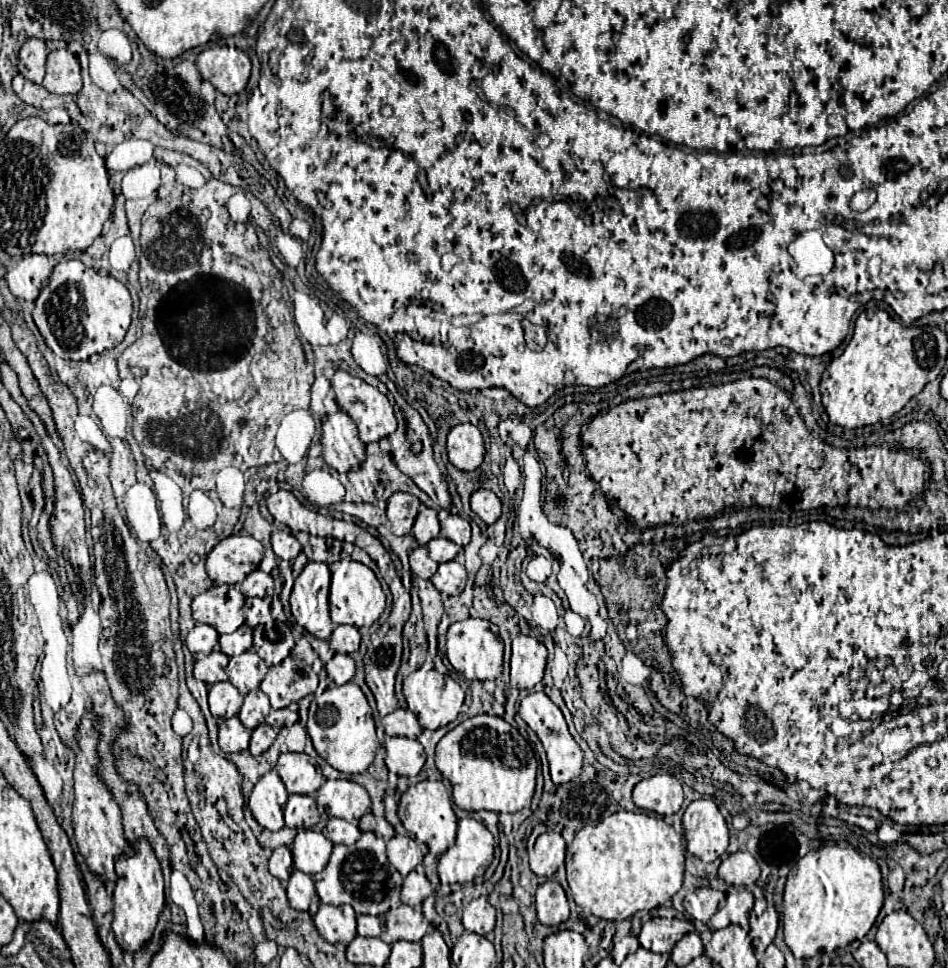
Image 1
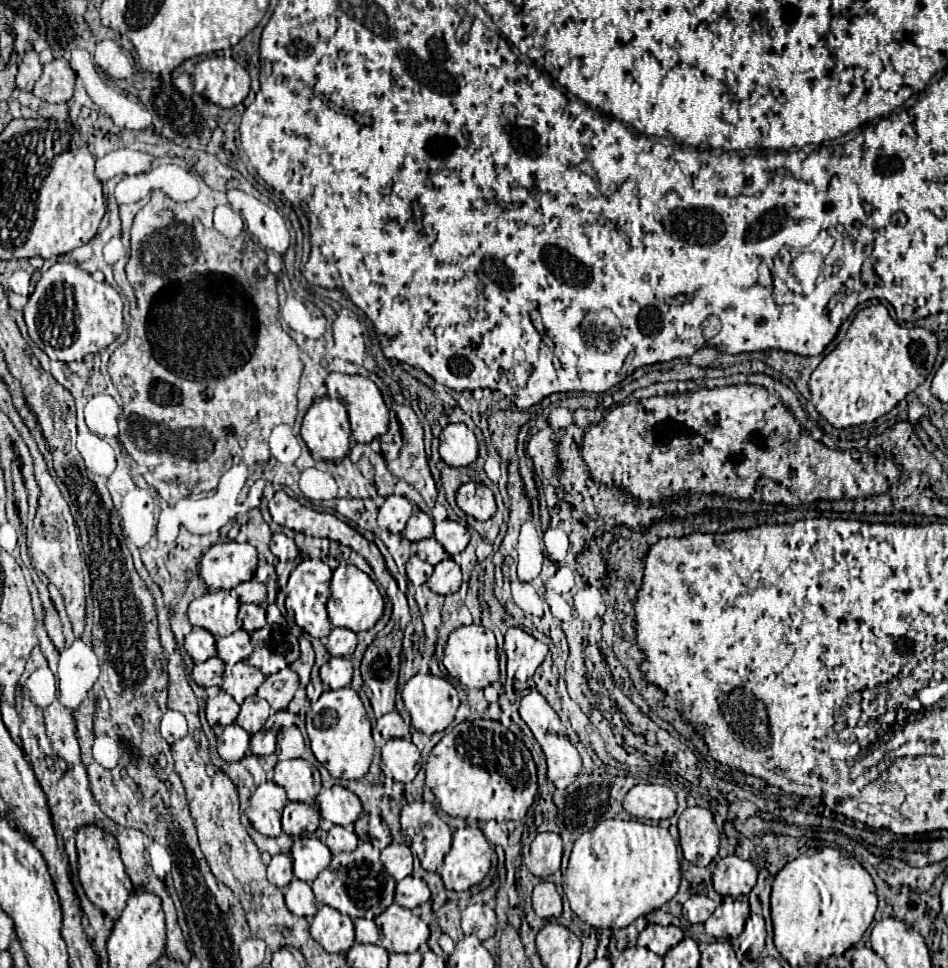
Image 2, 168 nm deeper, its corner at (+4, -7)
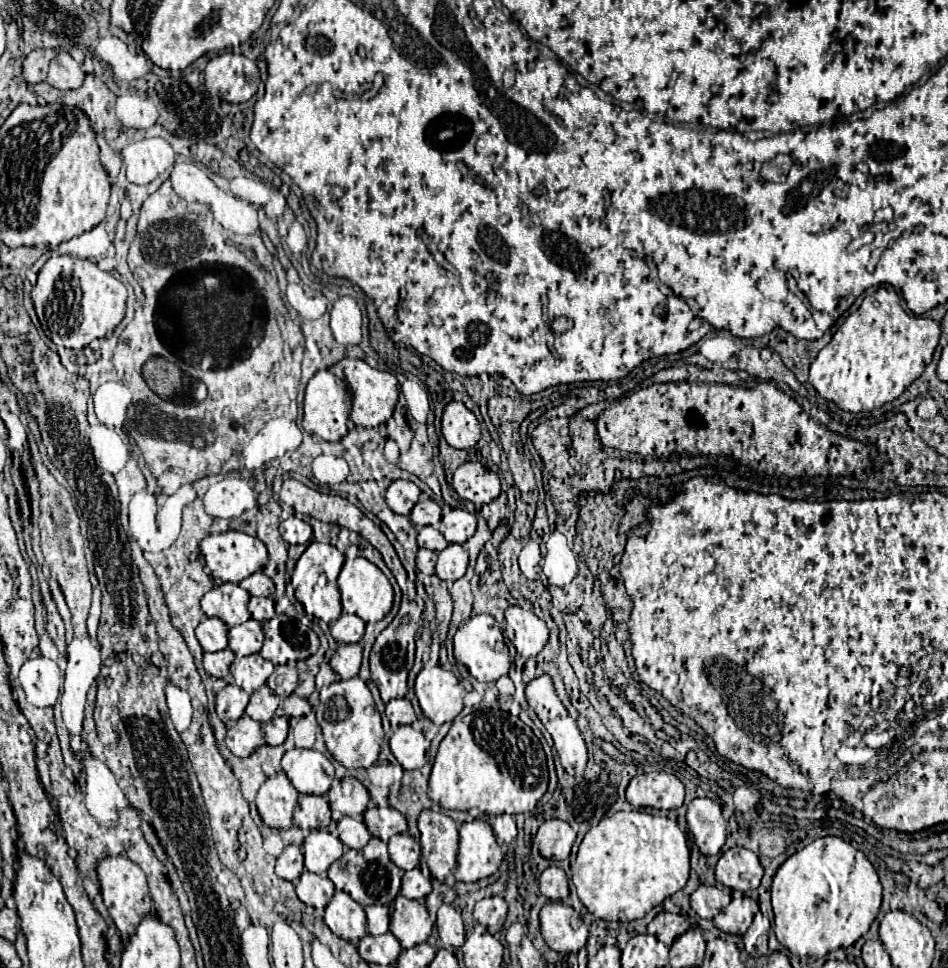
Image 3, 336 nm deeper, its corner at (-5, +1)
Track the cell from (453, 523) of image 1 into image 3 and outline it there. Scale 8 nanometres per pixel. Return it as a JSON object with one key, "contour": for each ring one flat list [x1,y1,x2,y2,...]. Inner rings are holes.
{"contour":[[454,508,442,516,440,522,440,532,448,542,454,544,464,544,470,540,476,532,476,516,470,514,468,510]]}

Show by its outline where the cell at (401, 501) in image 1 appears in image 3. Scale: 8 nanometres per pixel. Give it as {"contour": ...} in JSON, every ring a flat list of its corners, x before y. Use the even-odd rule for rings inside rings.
{"contour":[[396,480,386,490,386,504,394,514,408,516,420,498,420,488,410,480]]}

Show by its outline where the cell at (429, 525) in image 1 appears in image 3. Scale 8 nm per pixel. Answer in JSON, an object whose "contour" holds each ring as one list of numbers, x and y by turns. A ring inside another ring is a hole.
{"contour":[[420,500,412,512,410,512,410,520,414,526,438,526,442,518,442,510,434,500]]}

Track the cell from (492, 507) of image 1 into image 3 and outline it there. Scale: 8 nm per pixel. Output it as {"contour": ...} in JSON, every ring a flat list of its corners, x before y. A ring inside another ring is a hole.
{"contour":[[480,462,462,464,452,478,452,486,460,498,474,502,476,506,490,504,500,496,498,474,484,468]]}

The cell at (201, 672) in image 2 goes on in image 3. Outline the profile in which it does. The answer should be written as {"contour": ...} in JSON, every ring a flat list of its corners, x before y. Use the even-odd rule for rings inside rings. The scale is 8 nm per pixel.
{"contour":[[220,650,220,652,204,652,204,670,212,678,226,678,230,672,230,664,234,662,232,650]]}

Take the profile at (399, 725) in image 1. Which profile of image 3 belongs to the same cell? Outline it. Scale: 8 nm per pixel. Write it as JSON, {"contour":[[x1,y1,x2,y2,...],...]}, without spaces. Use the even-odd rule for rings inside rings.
{"contour":[[398,698,386,704,386,716,392,724,392,728,398,728,402,724,412,724,416,720,414,708,406,698]]}

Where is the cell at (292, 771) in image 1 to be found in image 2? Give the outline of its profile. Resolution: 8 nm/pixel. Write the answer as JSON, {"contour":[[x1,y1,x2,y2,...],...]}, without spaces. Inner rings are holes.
{"contour":[[301,758,277,762,273,780,287,790,287,798,291,802,313,804,315,796,319,794,313,780,313,764]]}

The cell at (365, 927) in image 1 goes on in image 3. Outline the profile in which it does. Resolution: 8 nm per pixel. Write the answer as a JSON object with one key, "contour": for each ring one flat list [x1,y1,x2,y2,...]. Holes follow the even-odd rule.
{"contour":[[366,906,364,908,368,918,368,934,386,934,390,926,390,910,388,906]]}

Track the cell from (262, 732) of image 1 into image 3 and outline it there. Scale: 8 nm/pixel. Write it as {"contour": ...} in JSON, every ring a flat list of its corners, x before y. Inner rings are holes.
{"contour":[[274,716,272,722,262,724,262,728,264,728,264,740,266,740,266,744,280,746,280,744,284,744,286,734,288,734,288,718,286,716,280,716,280,718]]}

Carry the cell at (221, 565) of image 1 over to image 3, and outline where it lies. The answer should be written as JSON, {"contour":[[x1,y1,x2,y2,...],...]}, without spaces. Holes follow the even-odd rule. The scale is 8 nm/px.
{"contour":[[228,530,228,532,212,534,212,536,204,538,200,542,200,550,202,550,206,566,210,568,210,574,216,582,234,582,234,584,238,584,244,578,248,578,248,574,254,574,256,570,262,570,268,562,266,546,258,538,248,536,244,532,236,532,236,530]]}

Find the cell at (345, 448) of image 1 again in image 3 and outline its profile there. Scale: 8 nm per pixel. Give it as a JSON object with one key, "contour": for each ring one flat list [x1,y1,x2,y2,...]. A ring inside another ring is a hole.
{"contour":[[330,370,316,372,312,380,306,386,306,398,304,398,304,420,302,426,308,434,326,440,326,442,338,442,348,434,348,420,350,420,350,408,352,398,348,394,348,388,340,378,336,378]]}

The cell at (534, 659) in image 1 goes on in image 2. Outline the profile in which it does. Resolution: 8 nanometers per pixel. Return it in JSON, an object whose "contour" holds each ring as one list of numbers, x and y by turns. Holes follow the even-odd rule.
{"contour":[[509,628,505,632,507,676,517,682,527,682,547,656,547,644,533,638,525,630]]}

